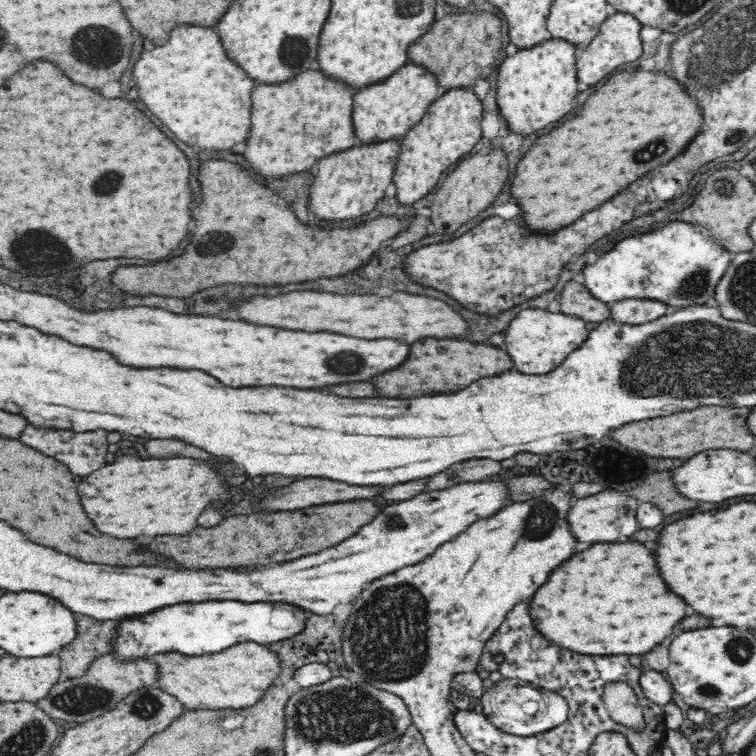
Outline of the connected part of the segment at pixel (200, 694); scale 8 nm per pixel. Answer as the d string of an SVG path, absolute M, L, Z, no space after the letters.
M244 642L226 652L186 656L182 652L145 653L146 660L156 667L156 686L164 693L176 697L178 703L188 708L242 708L252 706L264 694L264 688L278 676L278 660L260 644Z

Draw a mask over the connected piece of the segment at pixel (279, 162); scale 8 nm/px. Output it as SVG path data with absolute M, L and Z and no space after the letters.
M304 70L298 76L278 84L258 84L252 92L252 130L246 146L246 158L260 174L278 176L310 168L316 158L334 152L336 148L350 148L360 144L352 118L354 90L340 78L326 76L322 70Z

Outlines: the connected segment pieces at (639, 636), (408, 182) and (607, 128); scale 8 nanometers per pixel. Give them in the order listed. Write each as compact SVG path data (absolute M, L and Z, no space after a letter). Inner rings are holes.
M638 542L596 544L590 550L574 554L550 572L548 580L528 602L530 622L548 644L590 656L644 654L654 644L660 644L662 638L686 616L684 610L686 608L680 600L660 584L660 576L652 572L652 554Z
M461 85L460 87L446 89L446 92L427 108L426 114L412 128L408 129L408 132L400 138L401 149L393 177L397 186L396 198L400 203L404 206L410 206L418 199L426 196L430 189L438 184L442 174L456 160L460 160L461 156L468 153L470 148L480 140L480 136L482 136L482 130L480 130L482 112L484 112L484 106L476 98L474 90L466 88L466 85Z
M622 72L612 76L592 92L576 118L536 138L518 162L510 198L522 208L524 228L544 234L572 224L584 212L636 182L646 170L678 156L696 134L696 128L700 128L696 104L664 72ZM584 136L588 142L584 142Z

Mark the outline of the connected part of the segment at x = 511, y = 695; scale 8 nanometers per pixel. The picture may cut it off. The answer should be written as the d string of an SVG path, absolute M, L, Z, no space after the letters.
M506 679L496 682L480 694L483 713L501 731L514 736L536 736L566 720L568 703L554 691L546 691L520 679Z

